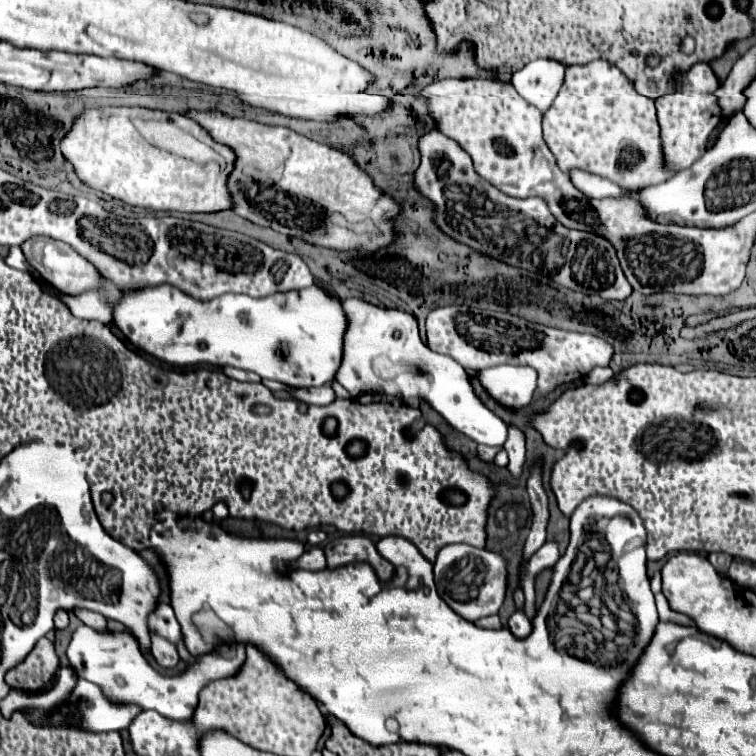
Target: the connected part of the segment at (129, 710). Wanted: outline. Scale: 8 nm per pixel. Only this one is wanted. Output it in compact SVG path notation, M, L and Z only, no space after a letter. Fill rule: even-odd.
M76 681L76 687L66 697L66 703L78 703L80 717L74 717L72 713L66 719L66 725L76 725L78 729L90 731L90 733L108 733L108 731L120 731L130 725L130 721L142 711L136 705L114 705L110 703L98 685L88 681Z

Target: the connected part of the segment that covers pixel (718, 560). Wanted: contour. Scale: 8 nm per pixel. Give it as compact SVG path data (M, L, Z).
M710 553L708 559L710 559L710 563L712 563L718 571L726 571L728 565L730 565L730 561L732 561L732 557L730 557L728 553Z

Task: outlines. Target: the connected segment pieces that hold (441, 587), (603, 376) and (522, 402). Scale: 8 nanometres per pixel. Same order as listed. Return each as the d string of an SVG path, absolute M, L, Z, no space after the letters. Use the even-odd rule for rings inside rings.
M454 543L440 549L434 563L434 579L438 595L468 621L478 621L488 615L496 615L506 595L506 567L504 559L486 549L476 549L466 543Z
M594 367L594 369L588 373L586 381L592 383L592 385L604 385L612 375L614 375L614 373L612 373L610 367Z
M496 365L478 371L488 395L506 409L524 409L536 389L536 371L520 365Z

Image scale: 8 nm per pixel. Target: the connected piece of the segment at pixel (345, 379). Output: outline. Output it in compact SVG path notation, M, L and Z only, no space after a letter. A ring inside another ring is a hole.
M358 297L346 299L344 311L348 317L348 331L344 337L344 359L336 379L352 397L364 393L386 393L402 399L414 397L428 401L456 431L476 443L502 445L506 441L506 423L482 405L470 385L468 373L458 361L448 355L438 355L422 343L414 315L402 309L378 307Z

